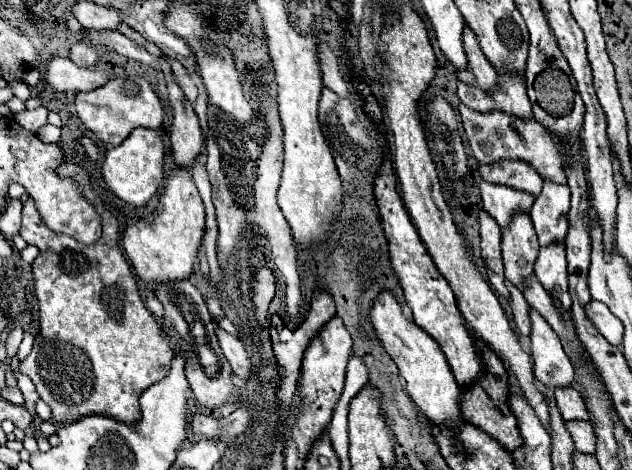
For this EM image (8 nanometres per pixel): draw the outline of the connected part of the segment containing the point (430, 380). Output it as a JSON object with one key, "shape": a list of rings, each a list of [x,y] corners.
{"shape":[[[389,290],[379,292],[379,296],[373,300],[373,306],[369,308],[369,320],[373,324],[377,340],[397,364],[399,374],[405,380],[405,390],[413,398],[419,412],[433,424],[445,424],[455,428],[461,420],[461,390],[439,344],[423,328],[403,316],[399,302]]]}

